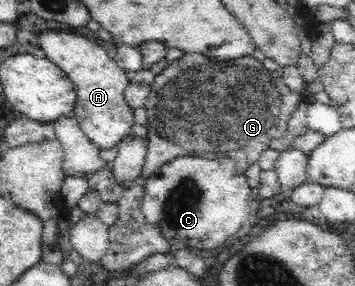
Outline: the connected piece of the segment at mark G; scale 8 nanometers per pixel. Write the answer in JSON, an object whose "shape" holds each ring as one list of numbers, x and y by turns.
{"shape":[[185,52,179,59,169,62,167,67,163,69,163,72,154,77,150,93,147,94,146,104,143,106,146,111,147,119,144,124,147,152,139,176,146,179,161,165,167,164,175,157,180,156,202,157,207,160,231,159,235,163,235,172,243,174,248,166,257,162,259,156,266,148,270,147,270,143,274,139,277,139,286,133,291,112,296,110,296,107,301,101,301,94,291,91,291,89,283,83,281,78,274,79,272,72,267,71,267,69,263,67,263,63,255,59,252,55,233,60,219,60,213,59,211,56,200,55,197,52]]}

